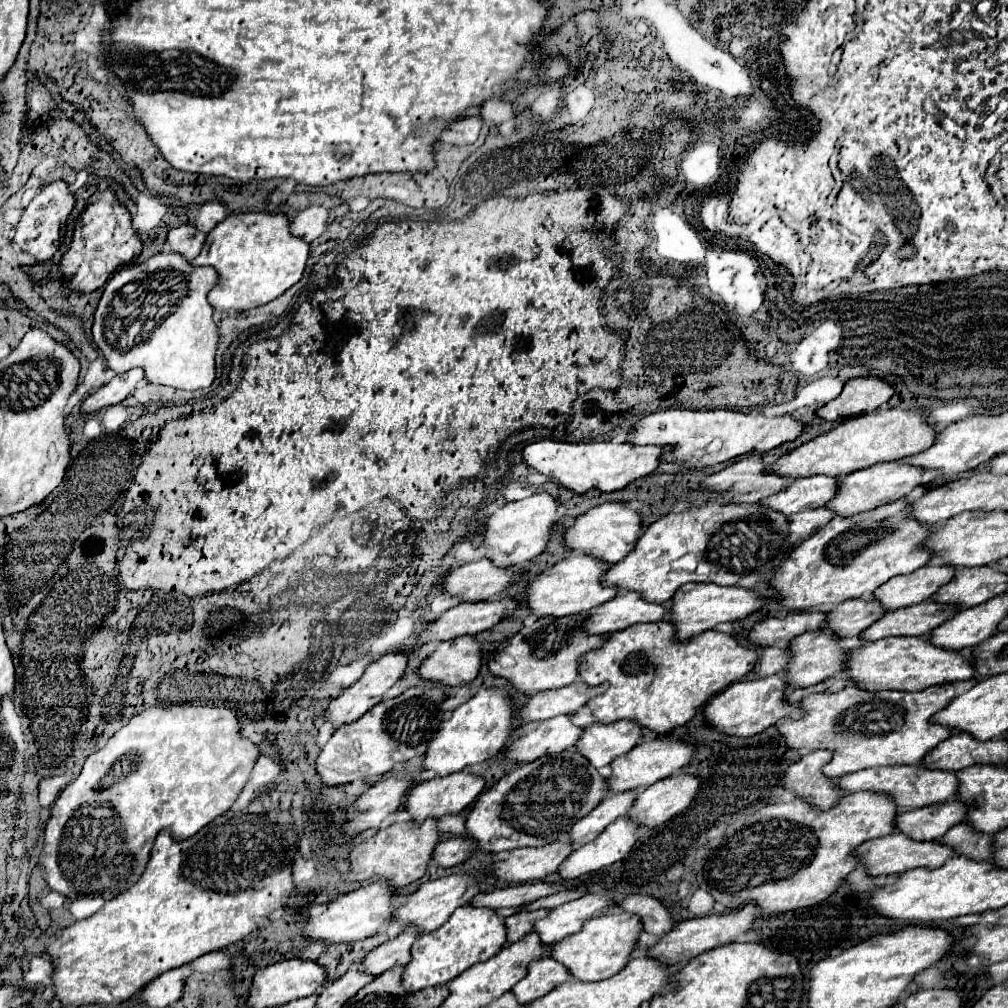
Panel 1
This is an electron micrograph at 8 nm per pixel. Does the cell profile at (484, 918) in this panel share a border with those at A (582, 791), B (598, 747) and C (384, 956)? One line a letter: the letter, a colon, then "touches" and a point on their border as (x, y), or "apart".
A: apart
B: apart
C: touches (410, 950)

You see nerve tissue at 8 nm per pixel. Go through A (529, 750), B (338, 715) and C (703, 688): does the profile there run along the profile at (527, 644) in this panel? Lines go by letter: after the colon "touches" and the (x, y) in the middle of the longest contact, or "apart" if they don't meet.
A: apart
B: apart
C: touches (589, 652)

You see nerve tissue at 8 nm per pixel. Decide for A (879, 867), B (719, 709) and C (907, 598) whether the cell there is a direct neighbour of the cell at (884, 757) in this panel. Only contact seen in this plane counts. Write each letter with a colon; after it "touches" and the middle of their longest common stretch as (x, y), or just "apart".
A: apart
B: touches (795, 717)
C: apart

